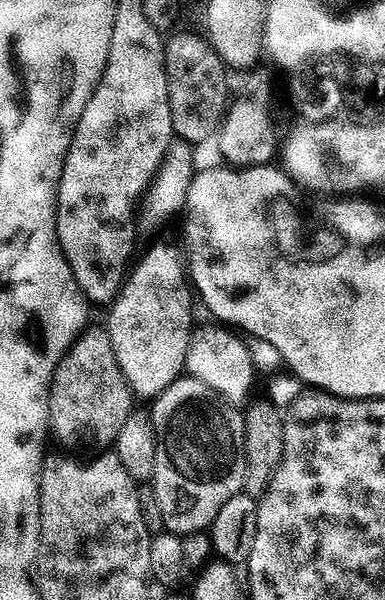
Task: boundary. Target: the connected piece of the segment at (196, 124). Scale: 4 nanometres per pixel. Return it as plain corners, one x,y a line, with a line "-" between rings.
173,33
173,38
169,37
164,44
164,67
172,113
172,132
189,144
197,144
196,142
204,142
211,134
213,137
217,133
218,119
230,98
230,86
228,90
228,82
224,79
224,61
220,59
207,37
175,34

